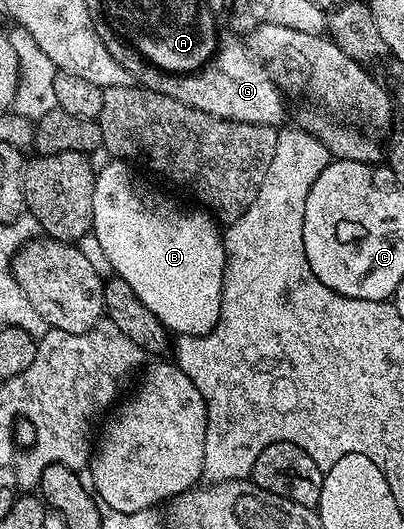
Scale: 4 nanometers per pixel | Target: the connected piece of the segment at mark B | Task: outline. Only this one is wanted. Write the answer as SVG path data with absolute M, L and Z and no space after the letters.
M112 160L104 169L95 173L92 236L100 244L102 255L110 261L110 270L126 281L128 288L132 288L139 300L165 324L167 331L175 335L182 334L178 336L204 335L218 323L220 316L222 281L226 267L223 231L205 209L185 210L177 206L168 195L141 182L137 172L125 160Z

